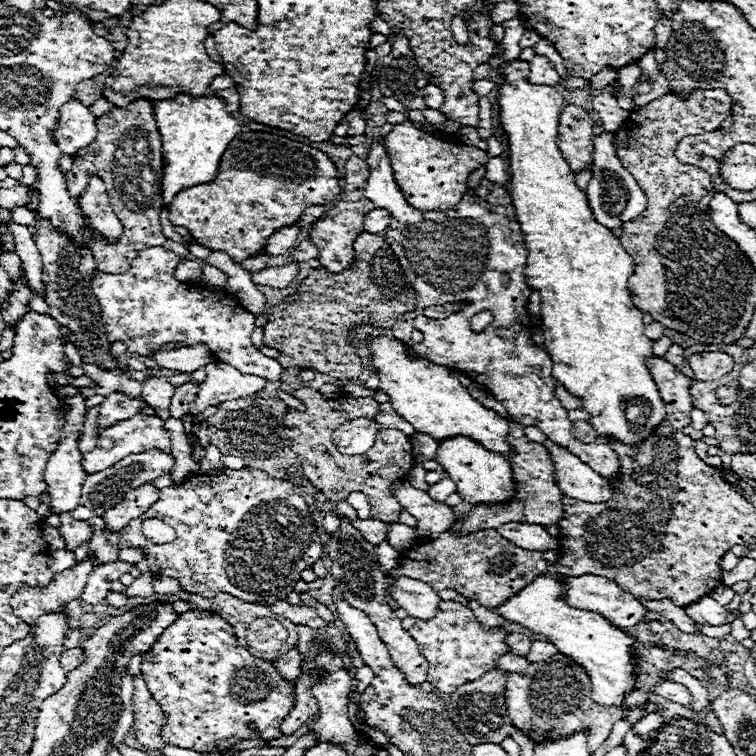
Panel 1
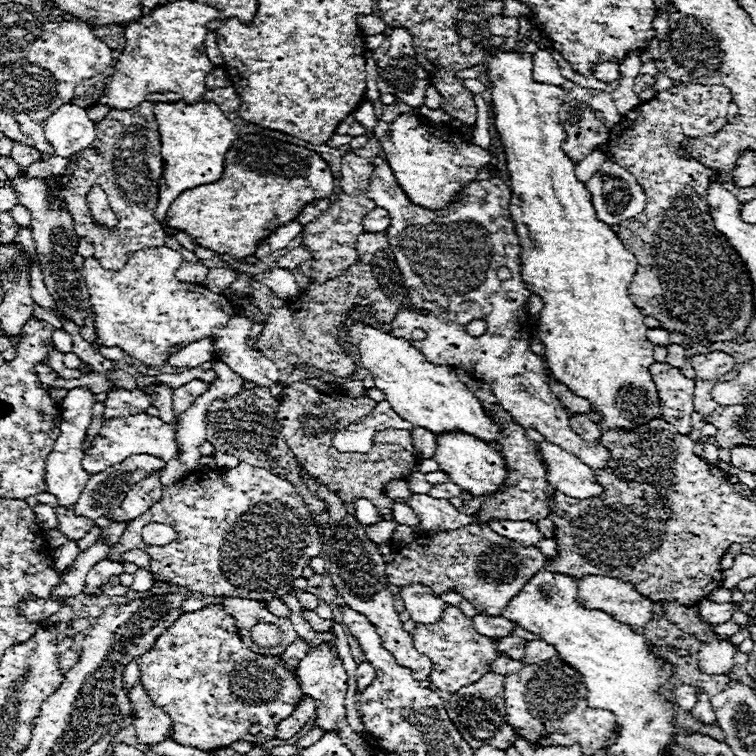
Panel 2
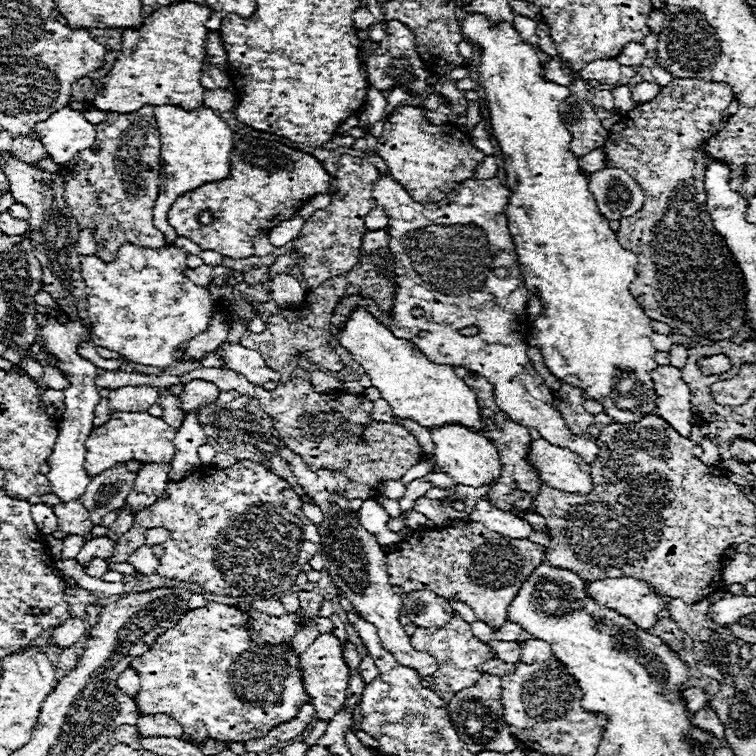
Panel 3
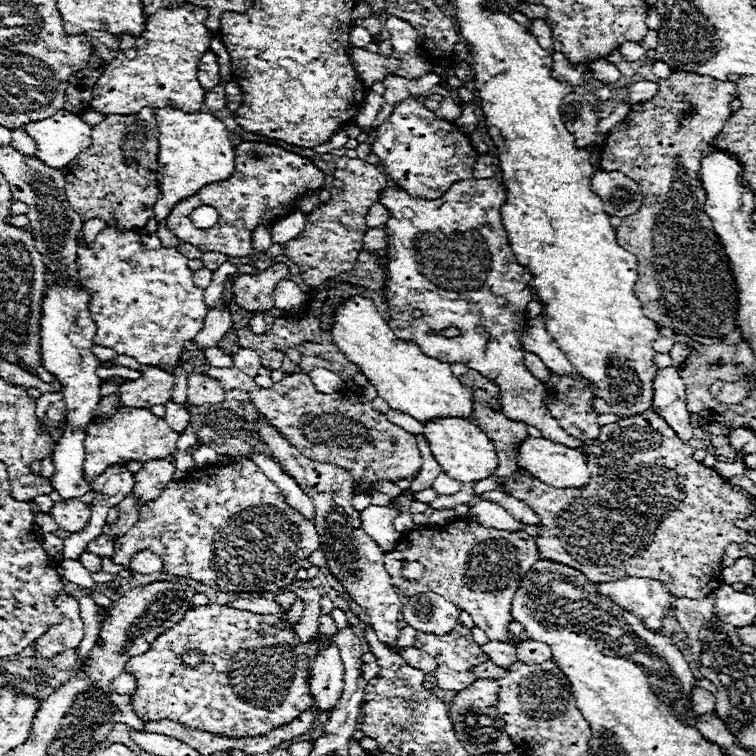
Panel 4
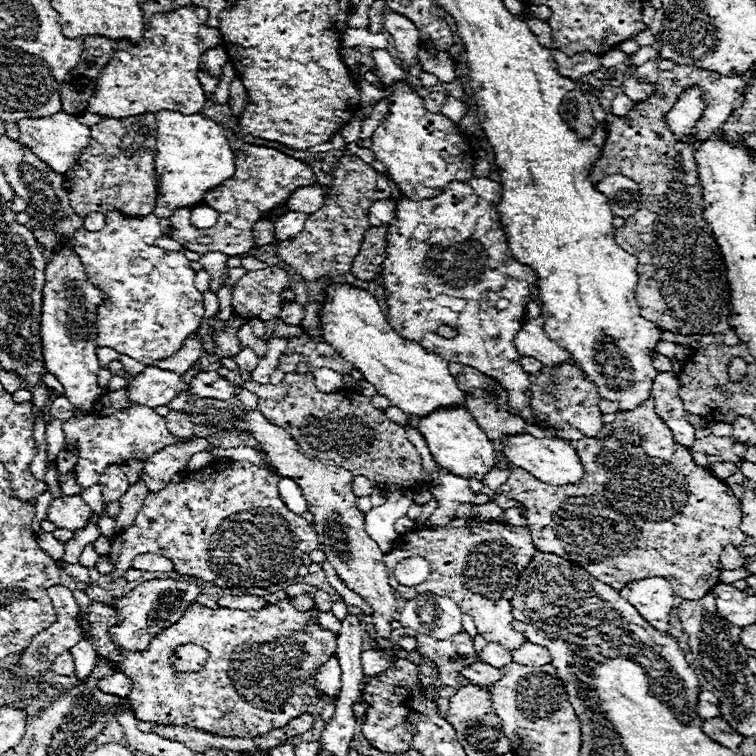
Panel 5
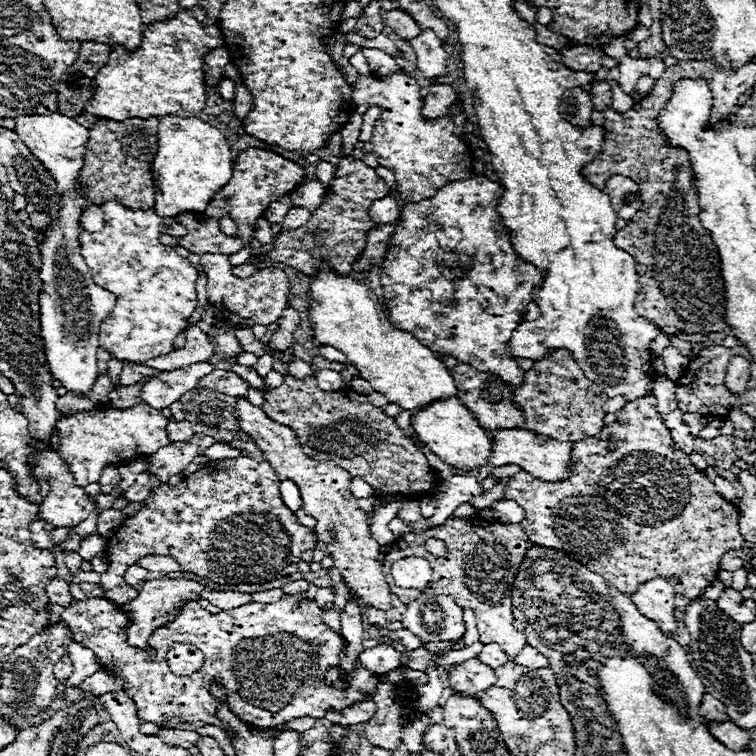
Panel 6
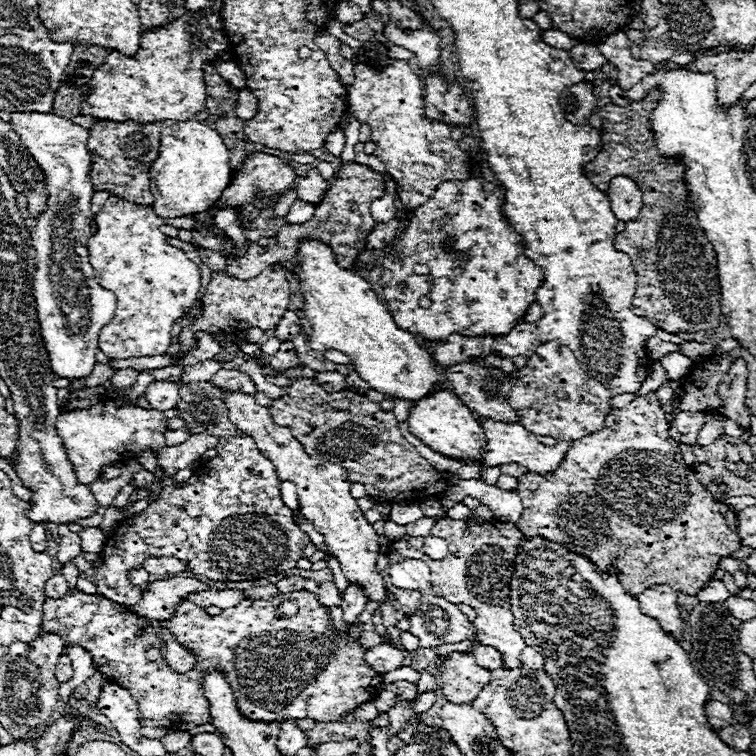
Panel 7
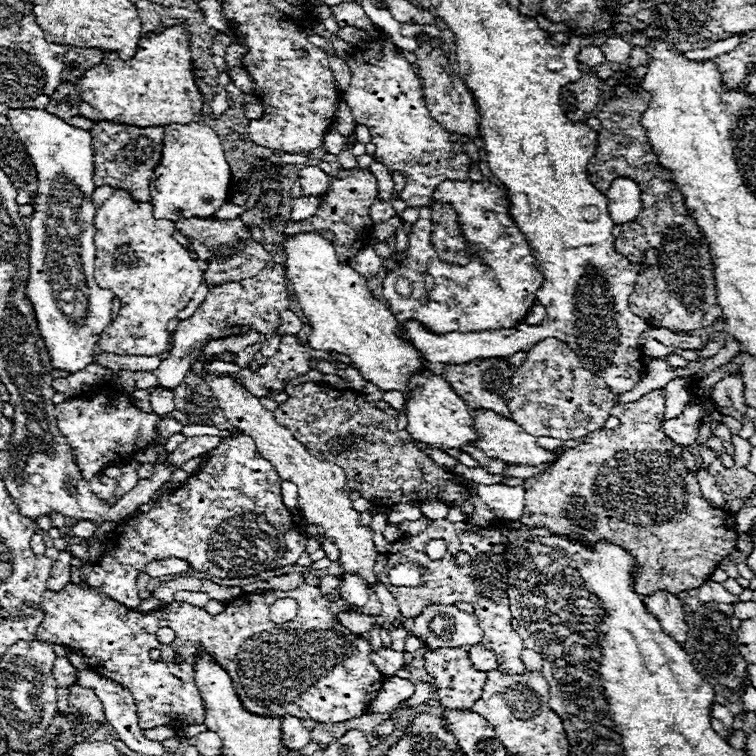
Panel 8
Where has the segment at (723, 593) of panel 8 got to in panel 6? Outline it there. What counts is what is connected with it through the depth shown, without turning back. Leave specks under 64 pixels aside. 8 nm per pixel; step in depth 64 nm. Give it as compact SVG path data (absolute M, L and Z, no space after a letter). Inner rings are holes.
M717 579L704 590L702 597L717 601L722 596L724 588L725 586L722 584L722 582Z

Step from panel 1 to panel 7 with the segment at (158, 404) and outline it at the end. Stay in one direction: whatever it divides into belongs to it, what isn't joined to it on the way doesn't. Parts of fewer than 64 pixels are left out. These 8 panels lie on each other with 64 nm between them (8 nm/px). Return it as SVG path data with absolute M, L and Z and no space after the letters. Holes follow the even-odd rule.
M186 426L180 430L168 430L164 436L166 436L166 446L178 446L188 438L188 430Z

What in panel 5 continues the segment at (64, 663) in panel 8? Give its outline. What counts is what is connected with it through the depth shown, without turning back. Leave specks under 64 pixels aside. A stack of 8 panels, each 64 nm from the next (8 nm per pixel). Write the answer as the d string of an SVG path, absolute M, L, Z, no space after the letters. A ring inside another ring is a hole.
M68 652L60 654L60 658L56 658L56 662L52 664L52 672L62 674L62 676L72 676L74 674L74 660Z

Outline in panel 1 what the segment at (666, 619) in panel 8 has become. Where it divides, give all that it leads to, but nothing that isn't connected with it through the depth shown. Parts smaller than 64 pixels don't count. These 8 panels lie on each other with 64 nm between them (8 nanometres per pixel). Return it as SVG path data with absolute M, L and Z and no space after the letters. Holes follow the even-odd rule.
M584 574L584 576L564 576L564 580L568 582L568 596L566 602L570 606L582 608L582 610L590 610L590 612L600 612L604 614L604 618L608 618L610 622L614 622L620 628L630 628L636 626L640 622L644 622L648 608L630 592L622 590L614 580L602 578L602 576L592 576L592 574Z

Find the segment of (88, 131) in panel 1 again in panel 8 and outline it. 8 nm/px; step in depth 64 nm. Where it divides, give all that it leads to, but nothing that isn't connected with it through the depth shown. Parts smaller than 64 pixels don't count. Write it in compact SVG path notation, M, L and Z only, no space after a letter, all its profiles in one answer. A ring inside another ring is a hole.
M10 108L8 120L12 122L12 130L16 130L20 142L26 146L28 156L38 172L38 196L34 198L34 214L30 216L28 234L30 234L30 276L26 286L26 296L32 302L36 322L40 326L40 334L44 344L48 346L52 366L68 372L78 372L92 364L94 348L100 340L100 334L110 324L110 308L114 294L110 290L102 290L94 280L94 204L92 194L94 186L94 150L92 150L92 136L88 130L74 128L68 122L38 110L38 108Z

